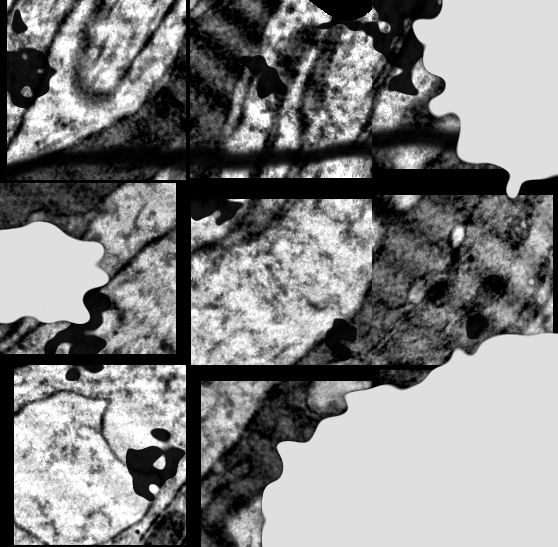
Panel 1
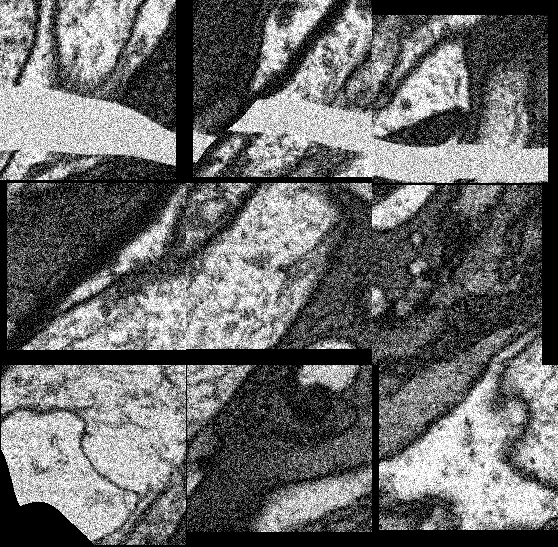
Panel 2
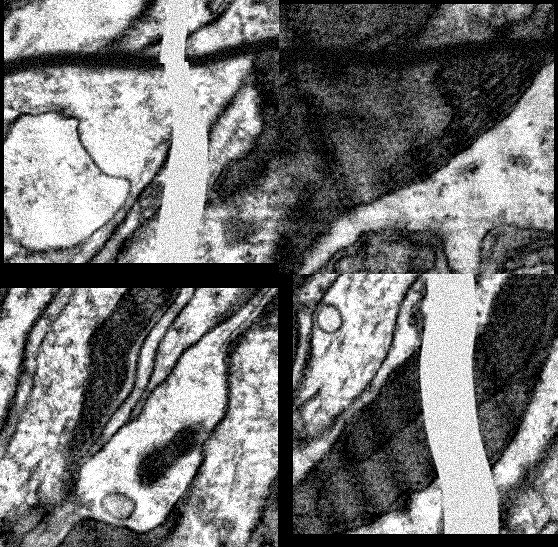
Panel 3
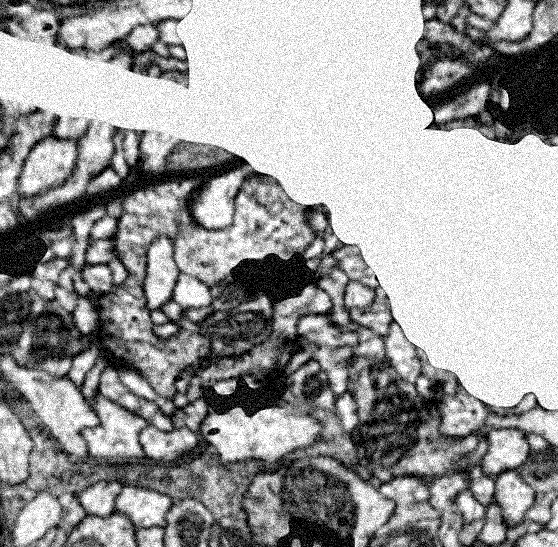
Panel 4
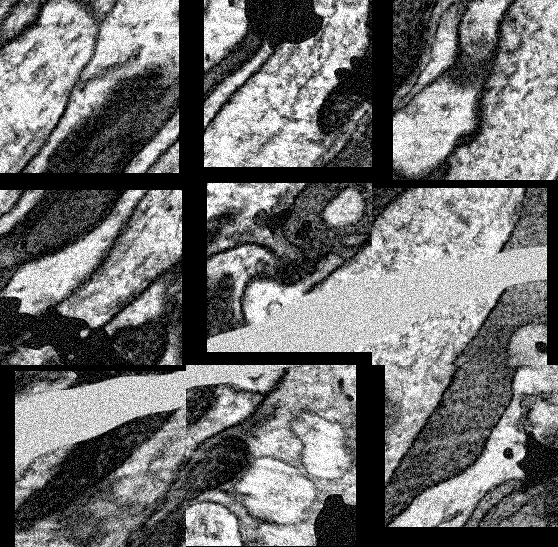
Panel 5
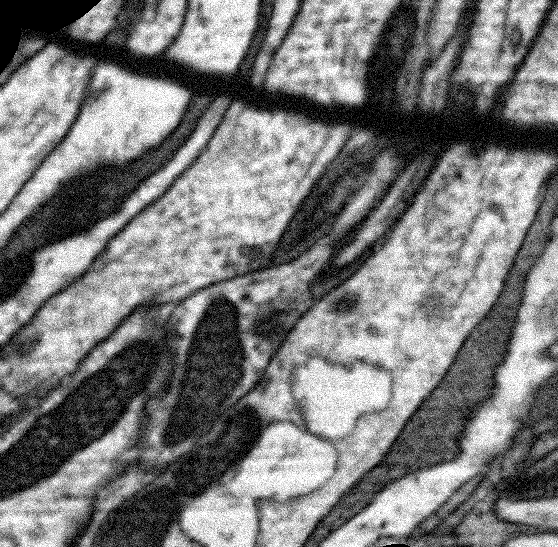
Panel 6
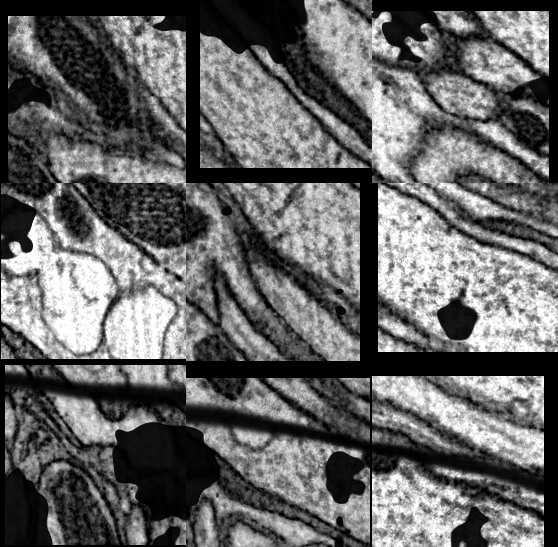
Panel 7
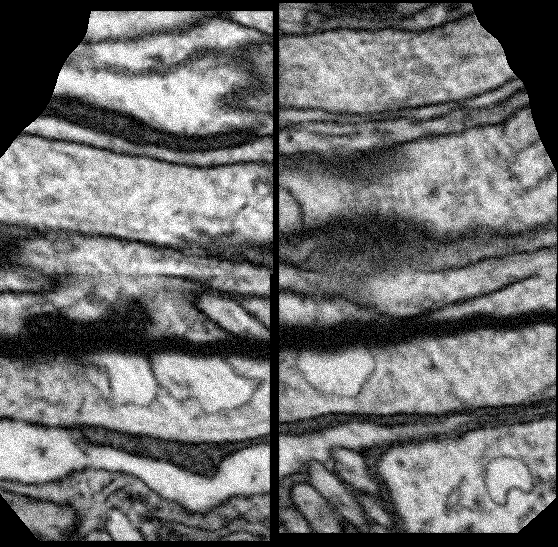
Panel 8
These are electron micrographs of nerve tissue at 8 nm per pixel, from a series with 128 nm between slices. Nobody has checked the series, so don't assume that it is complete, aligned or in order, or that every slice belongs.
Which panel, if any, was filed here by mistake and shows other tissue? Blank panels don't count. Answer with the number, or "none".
4

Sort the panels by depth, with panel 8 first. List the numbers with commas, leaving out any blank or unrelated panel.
8, 7, 6, 5, 3, 2, 1

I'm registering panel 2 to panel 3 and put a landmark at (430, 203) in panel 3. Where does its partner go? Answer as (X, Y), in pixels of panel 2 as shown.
(413, 490)

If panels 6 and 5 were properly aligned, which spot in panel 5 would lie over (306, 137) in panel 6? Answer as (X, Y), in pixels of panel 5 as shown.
(309, 124)

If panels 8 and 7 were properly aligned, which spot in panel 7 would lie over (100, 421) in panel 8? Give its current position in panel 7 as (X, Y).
(33, 329)

